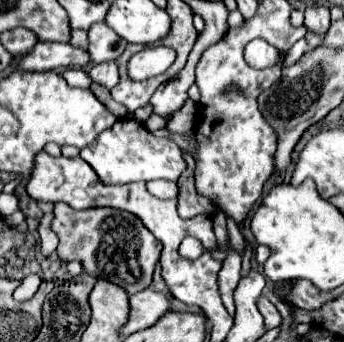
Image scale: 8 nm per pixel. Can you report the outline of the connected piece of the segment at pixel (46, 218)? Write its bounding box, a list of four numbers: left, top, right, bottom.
[37,214,59,256]

